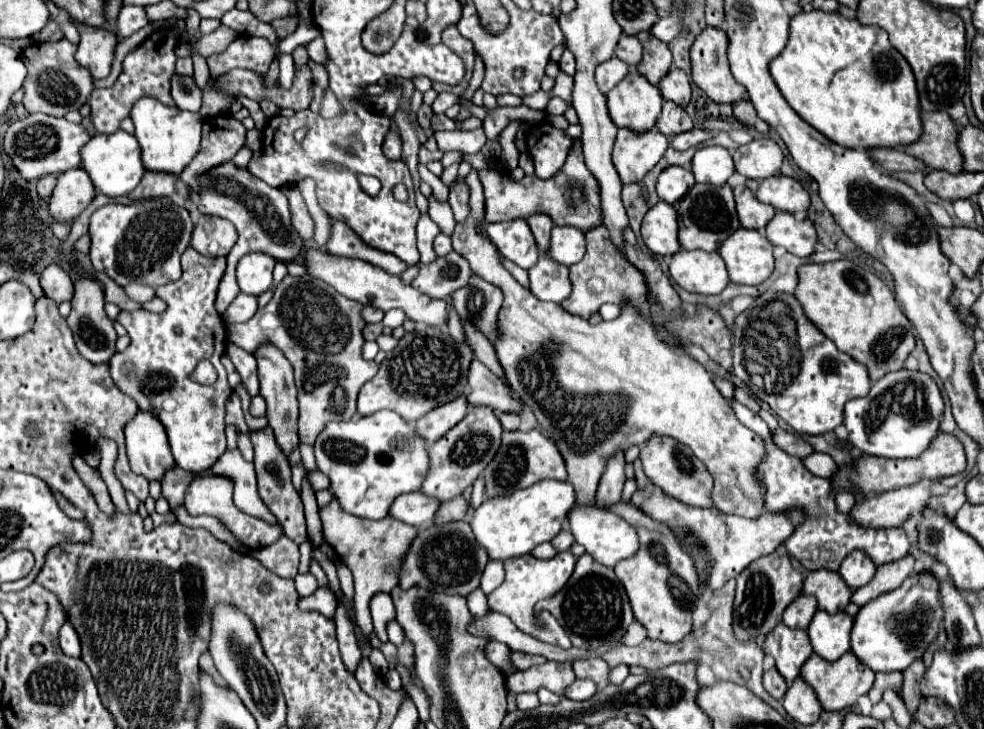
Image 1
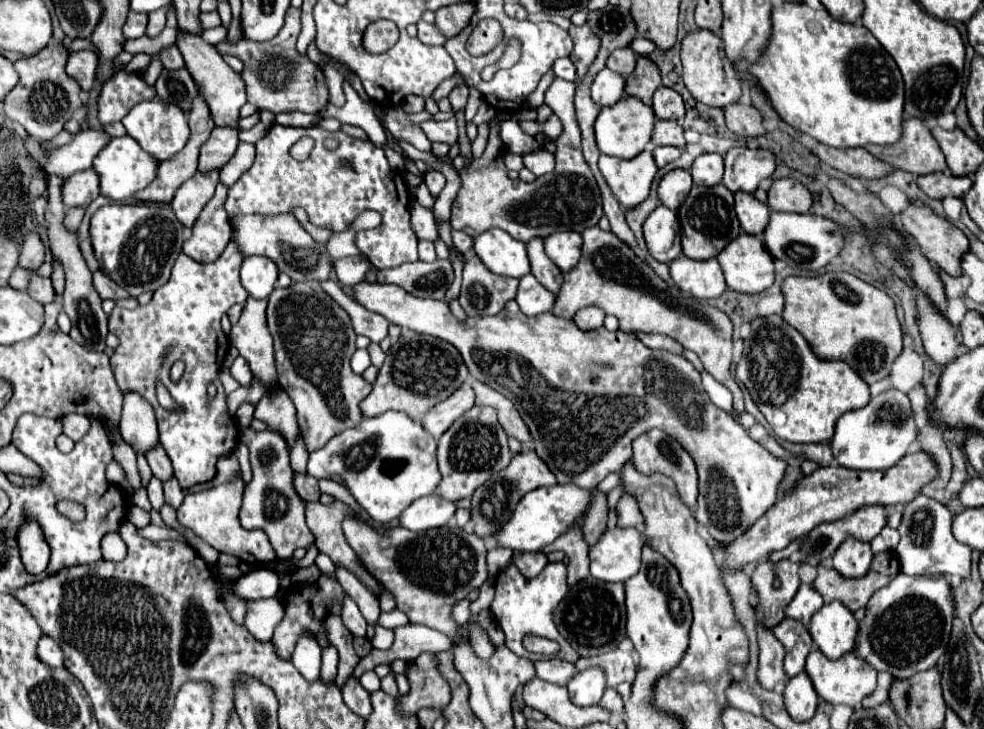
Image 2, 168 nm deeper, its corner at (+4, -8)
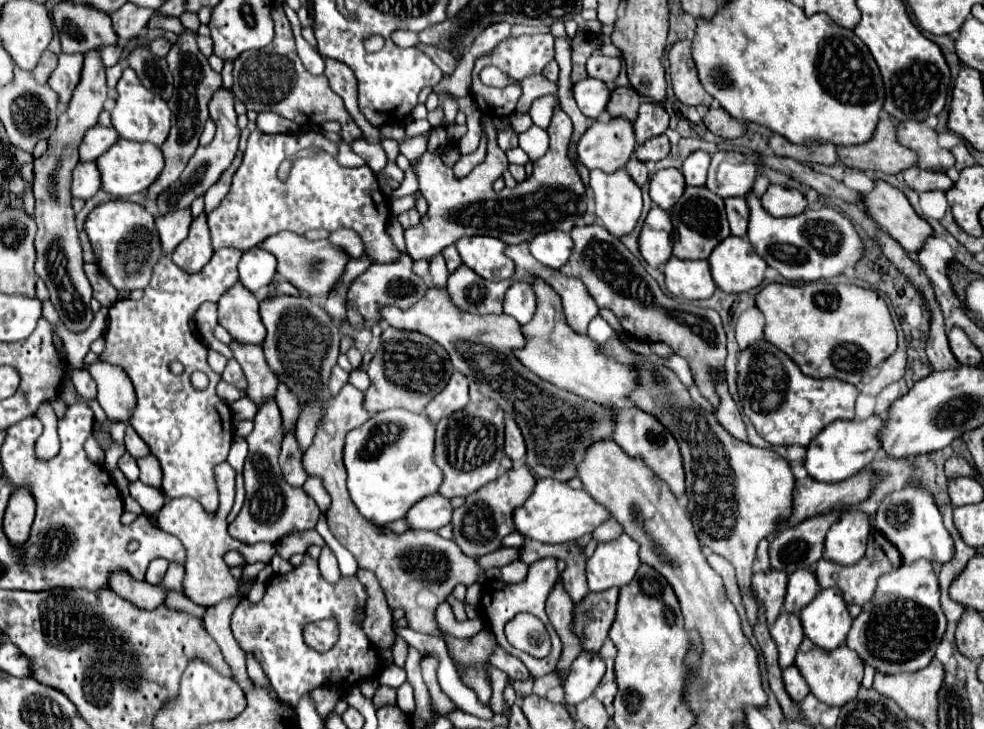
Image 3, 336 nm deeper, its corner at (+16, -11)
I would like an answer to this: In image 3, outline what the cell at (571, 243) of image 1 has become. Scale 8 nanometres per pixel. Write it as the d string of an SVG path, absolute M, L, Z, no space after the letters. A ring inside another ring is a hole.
M546 231L530 241L530 253L546 267L560 269L572 253L572 237L564 231Z

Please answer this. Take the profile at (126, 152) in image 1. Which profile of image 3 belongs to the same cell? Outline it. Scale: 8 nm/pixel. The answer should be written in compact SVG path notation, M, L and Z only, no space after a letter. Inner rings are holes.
M118 139L104 155L100 155L100 159L96 159L96 165L102 177L102 189L114 199L124 199L132 193L146 191L146 187L150 187L160 175L164 159L162 151L158 147L152 147L152 143L132 143L126 139Z

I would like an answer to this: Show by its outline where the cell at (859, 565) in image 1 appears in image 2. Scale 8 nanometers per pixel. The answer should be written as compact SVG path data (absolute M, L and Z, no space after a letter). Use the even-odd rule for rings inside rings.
M844 540L844 544L834 552L834 568L846 578L864 576L872 562L870 544L862 540Z

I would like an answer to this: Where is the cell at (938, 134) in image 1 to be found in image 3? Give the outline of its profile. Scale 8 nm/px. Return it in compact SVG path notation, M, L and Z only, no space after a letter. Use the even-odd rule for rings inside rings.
M888 115L882 117L876 127L876 135L868 143L854 147L838 147L840 161L846 167L860 171L872 169L890 175L902 173L904 169L918 163L918 155L898 141L896 131L896 123Z

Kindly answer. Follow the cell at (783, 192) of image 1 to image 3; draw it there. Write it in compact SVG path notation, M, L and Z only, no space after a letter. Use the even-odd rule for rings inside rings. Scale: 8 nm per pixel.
M770 185L762 195L762 207L774 217L794 217L806 209L806 197L798 189Z

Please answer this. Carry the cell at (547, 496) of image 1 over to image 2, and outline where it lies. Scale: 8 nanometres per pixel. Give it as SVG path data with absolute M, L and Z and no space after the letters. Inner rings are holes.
M554 484L550 488L536 488L518 502L514 516L502 526L502 530L494 534L494 544L512 550L538 552L540 548L552 544L558 536L566 534L568 528L588 512L590 502L592 492L578 488L576 484Z

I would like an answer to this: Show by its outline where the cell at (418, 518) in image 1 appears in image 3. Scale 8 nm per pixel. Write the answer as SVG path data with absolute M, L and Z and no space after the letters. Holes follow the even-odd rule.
M428 495L414 503L406 513L406 523L410 529L438 531L442 525L448 525L452 519L452 505L440 495Z

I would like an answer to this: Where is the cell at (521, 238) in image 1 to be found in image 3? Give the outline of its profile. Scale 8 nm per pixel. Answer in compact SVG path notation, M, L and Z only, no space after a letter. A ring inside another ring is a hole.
M474 235L456 243L462 263L488 281L502 281L514 277L514 263L506 257L506 245L496 237Z

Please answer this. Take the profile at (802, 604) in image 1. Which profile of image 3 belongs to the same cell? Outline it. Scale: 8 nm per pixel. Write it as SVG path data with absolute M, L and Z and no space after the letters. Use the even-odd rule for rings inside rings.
M808 569L794 571L788 579L788 591L784 601L784 611L800 615L800 611L818 595L820 585L816 583L816 577Z

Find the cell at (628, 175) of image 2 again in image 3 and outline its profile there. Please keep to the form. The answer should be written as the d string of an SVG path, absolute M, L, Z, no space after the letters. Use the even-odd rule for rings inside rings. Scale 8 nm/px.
M594 169L590 171L590 187L594 191L596 217L604 227L616 237L630 233L642 213L642 193L628 171L604 173Z

